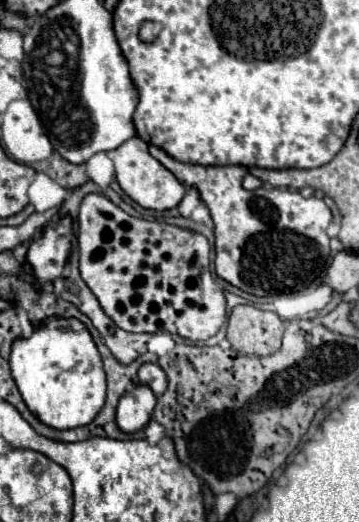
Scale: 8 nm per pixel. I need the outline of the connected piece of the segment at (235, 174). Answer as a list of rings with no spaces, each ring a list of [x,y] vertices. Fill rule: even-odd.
[[[149,145],[149,153],[167,167],[185,187],[195,187],[207,205],[214,223],[215,273],[245,293],[267,297],[293,293],[317,281],[329,265],[327,227],[333,219],[331,209],[321,197],[303,197],[299,191],[243,189],[241,181],[249,173],[241,165],[203,167],[175,161],[163,149]]]

